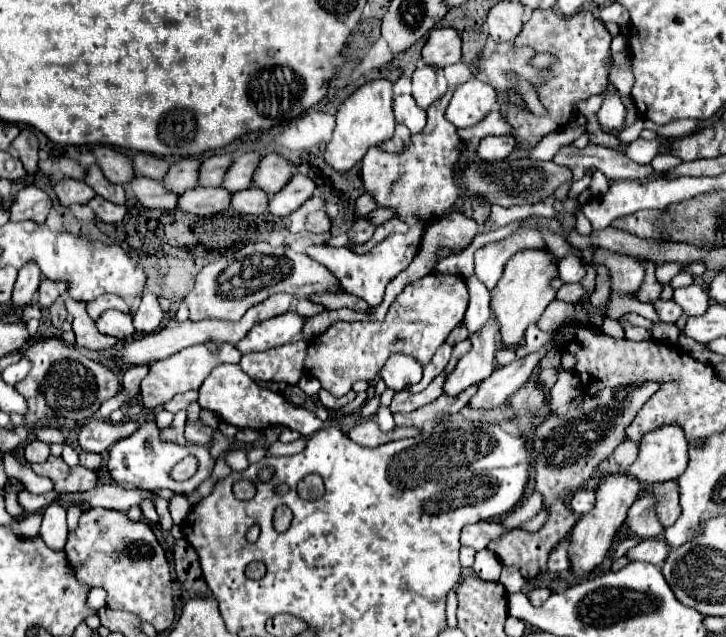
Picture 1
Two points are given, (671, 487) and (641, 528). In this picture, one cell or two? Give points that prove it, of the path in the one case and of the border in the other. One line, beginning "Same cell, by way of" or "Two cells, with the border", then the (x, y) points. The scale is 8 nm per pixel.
Two cells, with the border (646, 494), (651, 494), (656, 497), (656, 512), (659, 516), (659, 519), (661, 520), (661, 523), (666, 528)

